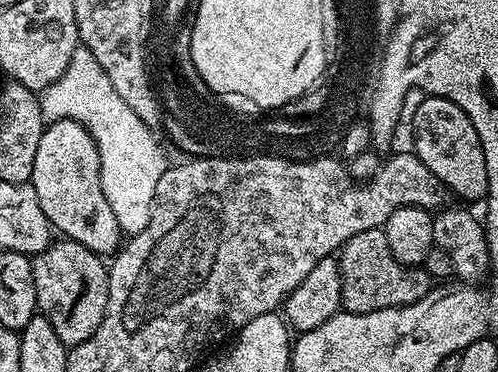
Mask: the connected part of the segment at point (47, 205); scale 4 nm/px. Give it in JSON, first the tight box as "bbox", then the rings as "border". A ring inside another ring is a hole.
{"bbox":[30,119,120,257],"border":[[[56,119],[43,130],[40,145],[36,149],[36,161],[32,165],[30,183],[36,189],[40,209],[44,209],[50,226],[55,232],[62,231],[58,233],[84,245],[99,257],[106,257],[106,254],[109,256],[119,250],[120,232],[116,213],[112,213],[112,205],[108,205],[108,197],[104,197],[104,189],[100,185],[100,153],[84,125],[71,119]]]}

